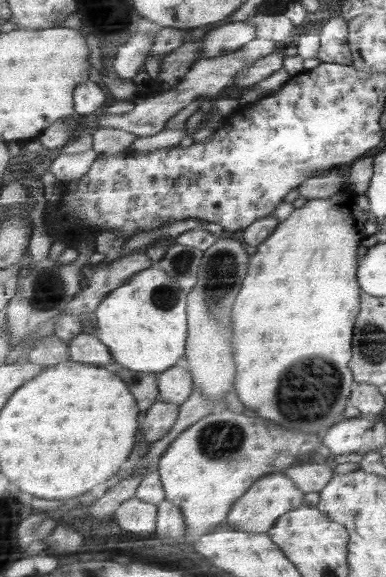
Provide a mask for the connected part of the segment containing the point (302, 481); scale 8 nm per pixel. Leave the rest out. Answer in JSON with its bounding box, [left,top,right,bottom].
[285,456,337,494]

